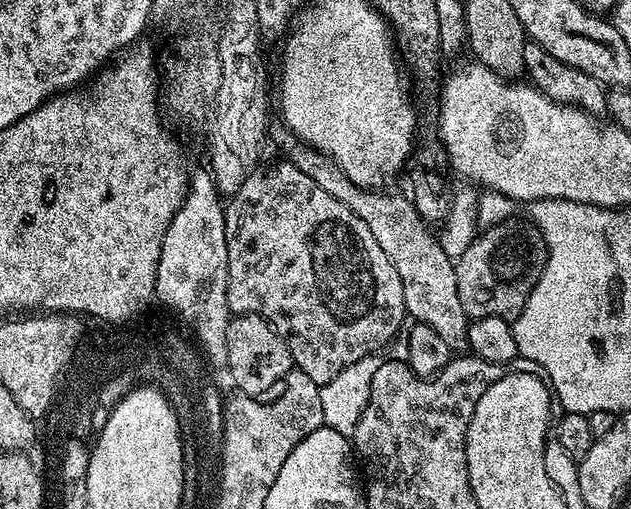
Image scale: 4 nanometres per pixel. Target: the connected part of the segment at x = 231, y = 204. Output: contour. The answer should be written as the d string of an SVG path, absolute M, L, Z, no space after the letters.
M282 161L273 163L270 167L261 165L250 171L246 180L239 186L239 191L224 204L224 209L227 237L227 305L230 312L233 315L262 315L285 338L287 349L291 349L294 368L307 373L311 381L320 385L331 381L331 377L339 377L339 373L343 373L347 365L355 365L355 361L380 352L380 347L387 346L396 337L397 330L406 326L403 281L399 281L399 273L395 273L395 265L391 265L387 253L379 249L379 241L375 241L371 229L367 229L362 219L351 213L351 209L347 209L343 201L335 201L331 193L319 189L319 185L315 185L315 181L311 181L311 177L307 177L307 173L303 173L294 163Z

